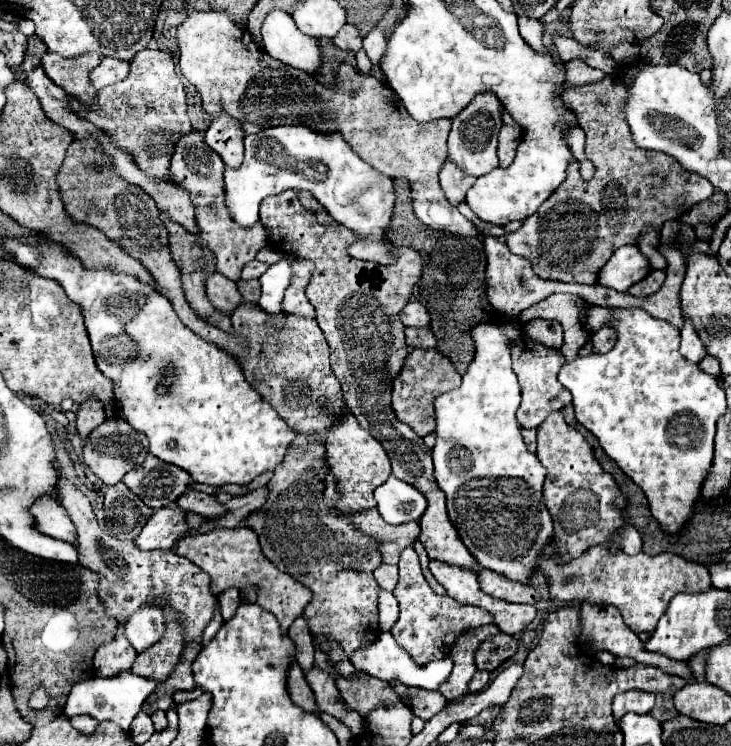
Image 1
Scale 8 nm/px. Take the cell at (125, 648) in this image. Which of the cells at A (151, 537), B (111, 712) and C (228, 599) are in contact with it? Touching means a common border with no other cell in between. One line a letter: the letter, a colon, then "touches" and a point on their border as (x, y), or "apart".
A: apart
B: touches (111, 676)
C: apart

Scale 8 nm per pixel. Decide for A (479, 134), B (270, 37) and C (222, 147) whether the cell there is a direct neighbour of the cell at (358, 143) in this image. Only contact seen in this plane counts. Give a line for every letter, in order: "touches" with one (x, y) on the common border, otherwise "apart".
A: touches (447, 138)
B: touches (286, 63)
C: touches (233, 117)

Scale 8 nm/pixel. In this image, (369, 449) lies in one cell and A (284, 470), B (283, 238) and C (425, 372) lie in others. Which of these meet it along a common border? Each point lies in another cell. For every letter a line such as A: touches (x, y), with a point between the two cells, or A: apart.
A: touches (325, 455)
B: touches (373, 437)
C: apart

